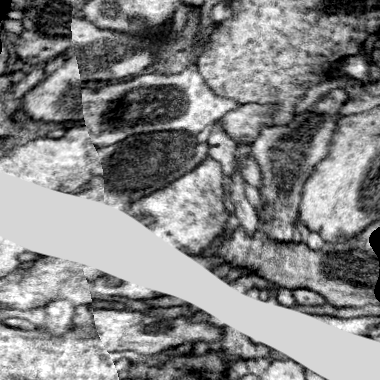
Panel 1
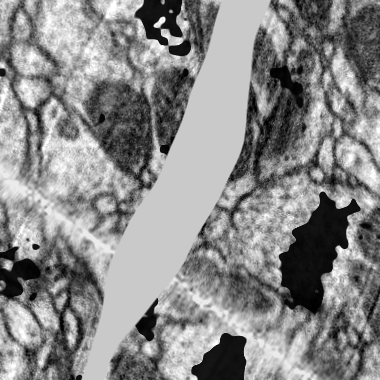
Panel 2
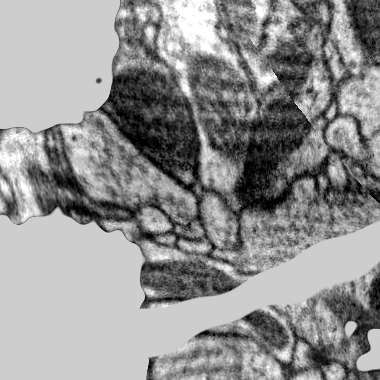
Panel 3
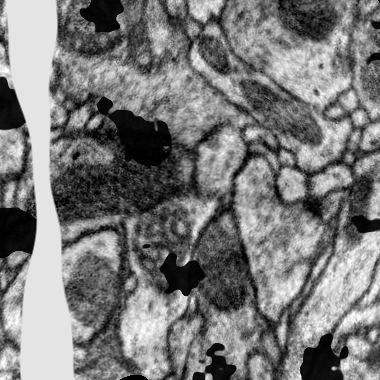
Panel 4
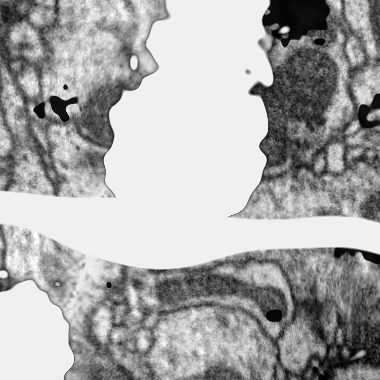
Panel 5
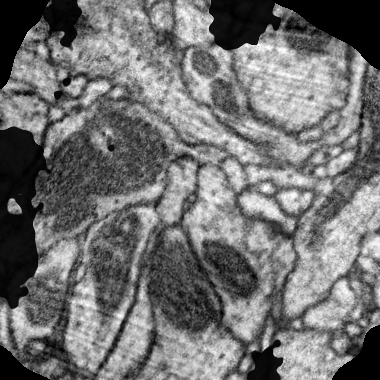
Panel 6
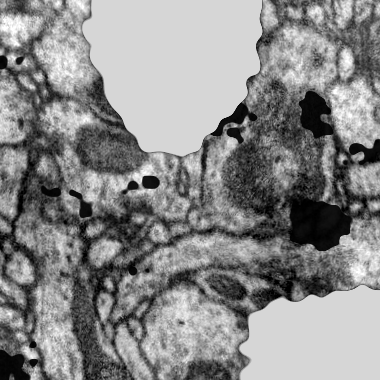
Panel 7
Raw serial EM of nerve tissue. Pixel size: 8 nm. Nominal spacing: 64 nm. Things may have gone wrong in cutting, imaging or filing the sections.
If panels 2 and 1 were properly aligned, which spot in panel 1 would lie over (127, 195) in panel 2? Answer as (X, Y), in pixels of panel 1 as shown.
(216, 162)

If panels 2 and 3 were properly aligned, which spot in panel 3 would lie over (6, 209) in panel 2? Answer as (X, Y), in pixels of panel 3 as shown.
(16, 187)

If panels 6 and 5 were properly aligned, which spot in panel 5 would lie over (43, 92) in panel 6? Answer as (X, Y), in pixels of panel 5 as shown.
(375, 137)

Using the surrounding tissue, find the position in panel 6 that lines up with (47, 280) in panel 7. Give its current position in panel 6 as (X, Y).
(357, 218)

